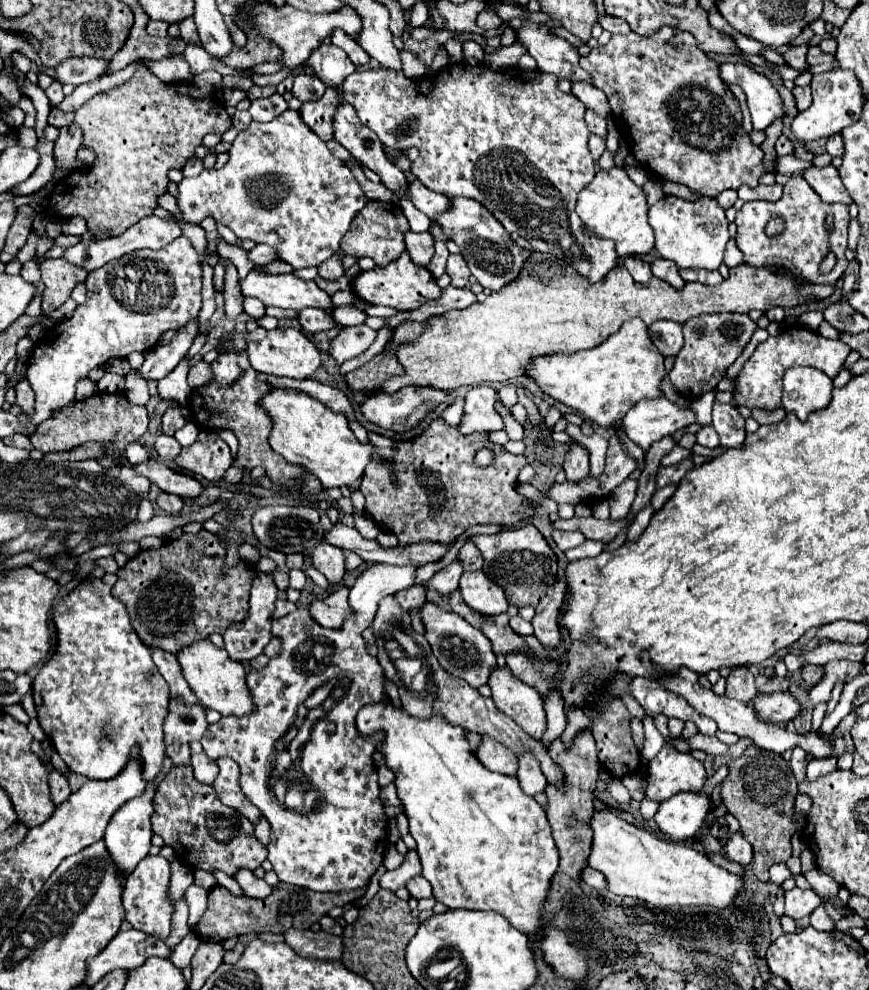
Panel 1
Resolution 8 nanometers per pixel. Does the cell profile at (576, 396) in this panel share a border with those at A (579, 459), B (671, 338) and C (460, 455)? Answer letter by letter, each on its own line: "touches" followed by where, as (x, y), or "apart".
A: apart
B: touches (652, 344)
C: apart

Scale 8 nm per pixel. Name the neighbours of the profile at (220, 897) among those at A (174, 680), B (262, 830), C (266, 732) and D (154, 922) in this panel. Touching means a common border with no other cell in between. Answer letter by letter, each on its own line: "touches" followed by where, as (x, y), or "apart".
A: apart
B: apart
C: touches (306, 887)
D: apart

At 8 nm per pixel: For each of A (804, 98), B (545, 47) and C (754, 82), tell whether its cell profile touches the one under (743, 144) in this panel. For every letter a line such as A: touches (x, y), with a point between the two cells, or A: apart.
A: apart
B: touches (584, 70)
C: touches (721, 77)

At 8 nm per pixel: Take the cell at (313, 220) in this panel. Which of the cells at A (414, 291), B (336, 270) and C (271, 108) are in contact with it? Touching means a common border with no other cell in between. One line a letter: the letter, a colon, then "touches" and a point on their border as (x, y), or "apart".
A: apart
B: touches (328, 258)
C: touches (270, 120)

